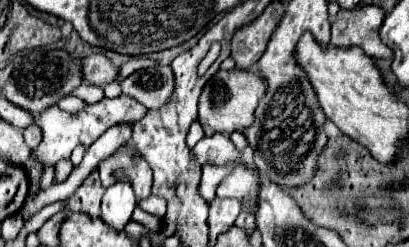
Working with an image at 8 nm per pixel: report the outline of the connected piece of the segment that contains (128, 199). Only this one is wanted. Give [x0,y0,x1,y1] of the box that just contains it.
[102,178,136,230]

